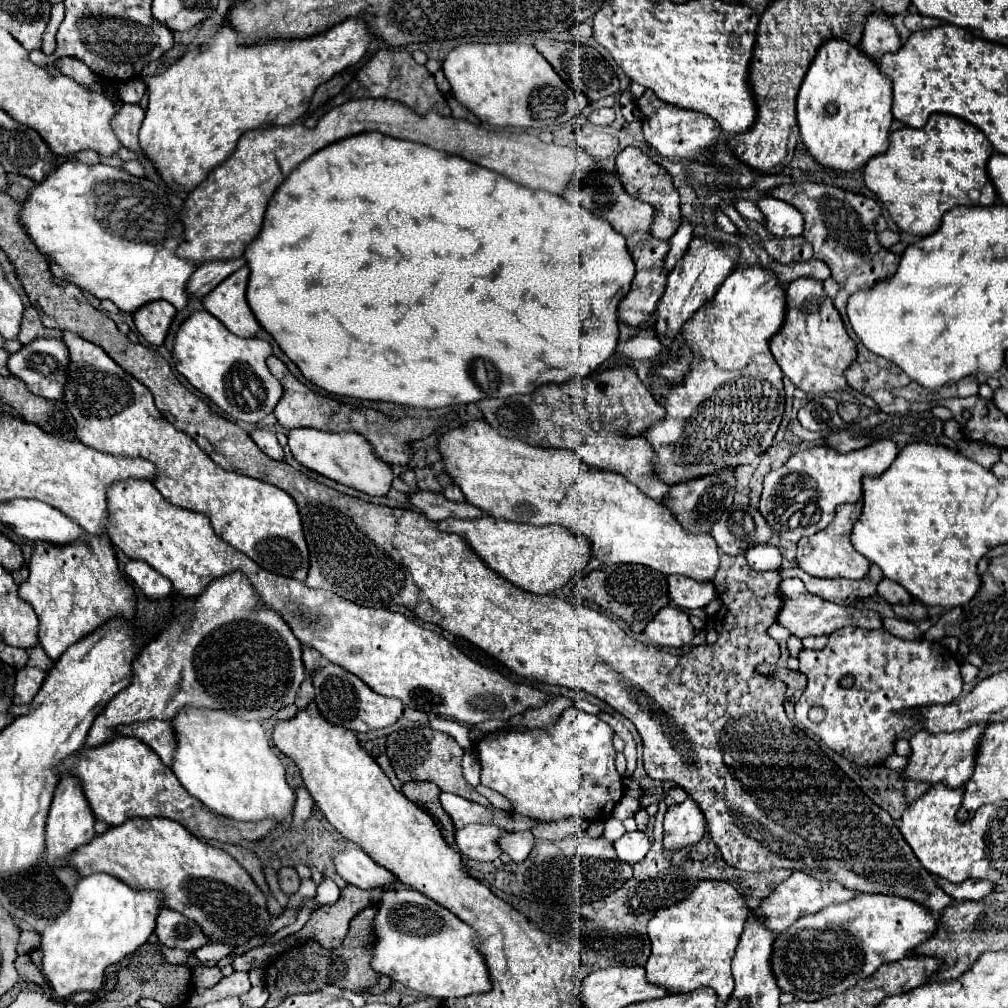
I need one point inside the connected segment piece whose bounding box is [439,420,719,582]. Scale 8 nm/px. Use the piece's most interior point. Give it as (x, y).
(509, 479)

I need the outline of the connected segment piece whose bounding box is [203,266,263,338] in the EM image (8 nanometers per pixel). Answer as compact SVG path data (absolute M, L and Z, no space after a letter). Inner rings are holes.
M243 266L203 298L205 310L219 318L233 334L241 338L251 338L263 330L247 304L247 282L249 268Z

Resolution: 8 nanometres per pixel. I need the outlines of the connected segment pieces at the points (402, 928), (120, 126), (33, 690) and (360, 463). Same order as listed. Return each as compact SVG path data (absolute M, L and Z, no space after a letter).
M405 888L405 890L387 890L381 898L379 912L375 916L375 934L377 944L373 950L371 966L379 972L389 976L395 982L401 982L403 986L417 990L425 996L433 996L439 1000L445 998L461 998L477 992L487 992L493 988L489 970L485 966L485 956L479 950L479 936L477 932L459 920L453 912L437 904L435 900L427 898L425 894Z
M123 104L117 112L117 116L113 118L113 130L115 130L117 138L121 140L121 144L139 156L143 156L143 150L139 146L137 132L141 128L143 118L145 118L145 112L137 104Z
M21 668L17 670L17 682L15 682L15 704L29 704L35 694L39 692L41 684L45 682L47 672L41 668Z
M293 428L289 432L289 448L297 462L339 484L351 486L371 496L387 496L387 492L391 490L393 472L389 464L375 458L371 444L357 432L323 432L315 428Z

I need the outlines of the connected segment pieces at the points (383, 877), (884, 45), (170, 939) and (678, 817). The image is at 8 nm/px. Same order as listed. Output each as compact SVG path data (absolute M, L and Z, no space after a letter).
M349 846L339 850L333 856L333 864L337 868L337 874L347 882L353 884L357 888L377 888L377 886L385 886L389 882L395 880L395 876L379 866L373 858L369 858L361 848L357 846Z
M885 12L869 14L861 38L861 48L873 60L879 60L879 56L885 52L897 52L901 48L901 40L893 26L893 18Z
M161 908L157 916L155 934L159 942L169 948L185 948L193 952L203 944L207 944L207 936L201 932L201 928L193 920L169 908Z
M687 798L683 804L671 806L665 814L663 826L663 848L671 852L695 846L705 834L705 818L691 798Z

